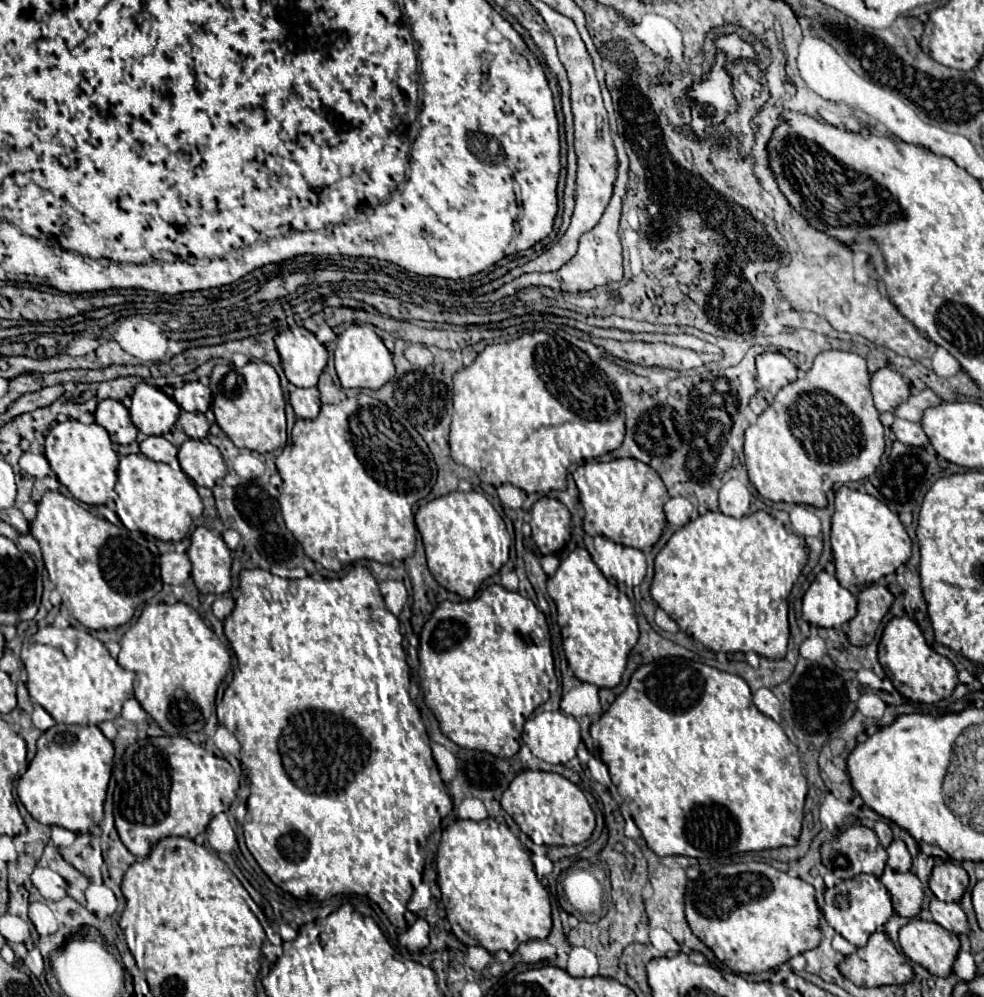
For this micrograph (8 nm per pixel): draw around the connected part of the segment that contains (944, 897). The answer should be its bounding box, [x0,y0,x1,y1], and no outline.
[930,863,968,901]

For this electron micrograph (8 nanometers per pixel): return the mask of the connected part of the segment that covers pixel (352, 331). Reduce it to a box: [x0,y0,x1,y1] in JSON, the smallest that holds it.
[334,325,394,389]

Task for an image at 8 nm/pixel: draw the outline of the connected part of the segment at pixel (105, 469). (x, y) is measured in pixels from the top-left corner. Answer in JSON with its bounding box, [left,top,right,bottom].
[46,419,118,505]

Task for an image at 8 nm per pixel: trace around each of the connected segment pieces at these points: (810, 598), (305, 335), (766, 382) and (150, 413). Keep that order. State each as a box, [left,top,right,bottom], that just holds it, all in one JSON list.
[[802,571,856,627],[274,327,328,387],[756,351,796,401],[130,383,180,435]]

